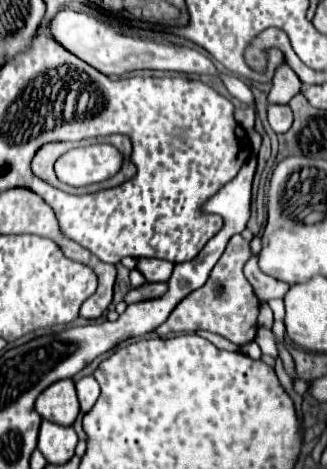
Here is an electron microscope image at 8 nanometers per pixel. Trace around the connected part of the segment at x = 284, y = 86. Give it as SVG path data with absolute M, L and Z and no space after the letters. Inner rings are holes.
M281 64L275 72L273 78L273 86L269 90L269 102L271 104L287 104L293 96L297 96L301 92L301 80L297 78L297 74L285 64Z

